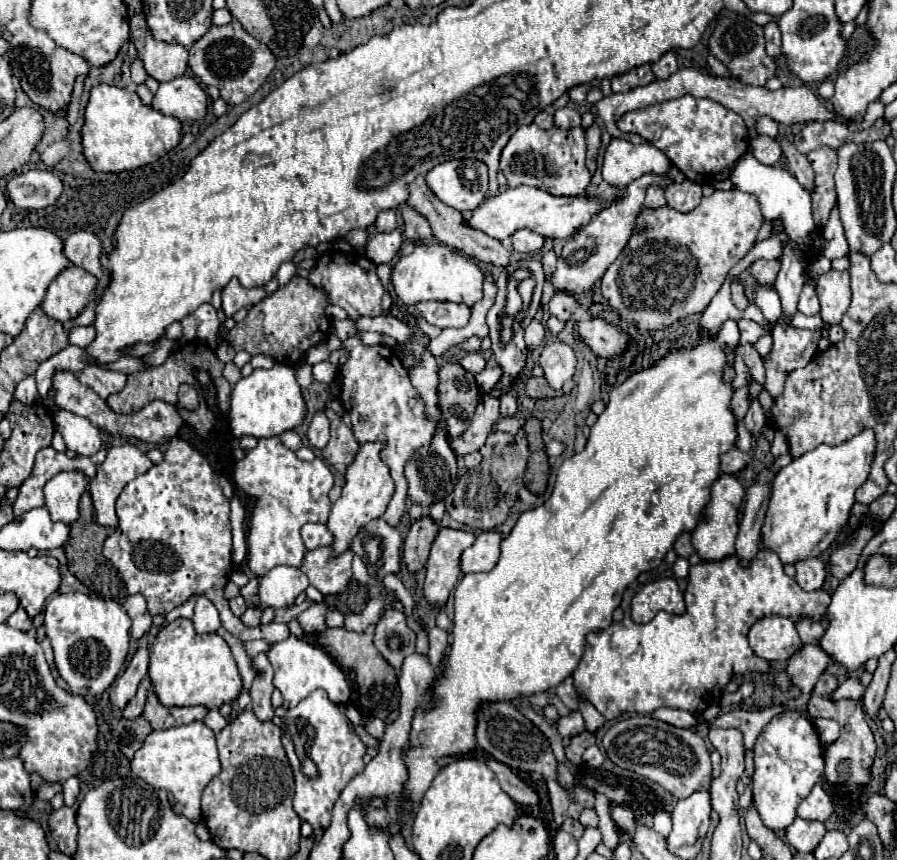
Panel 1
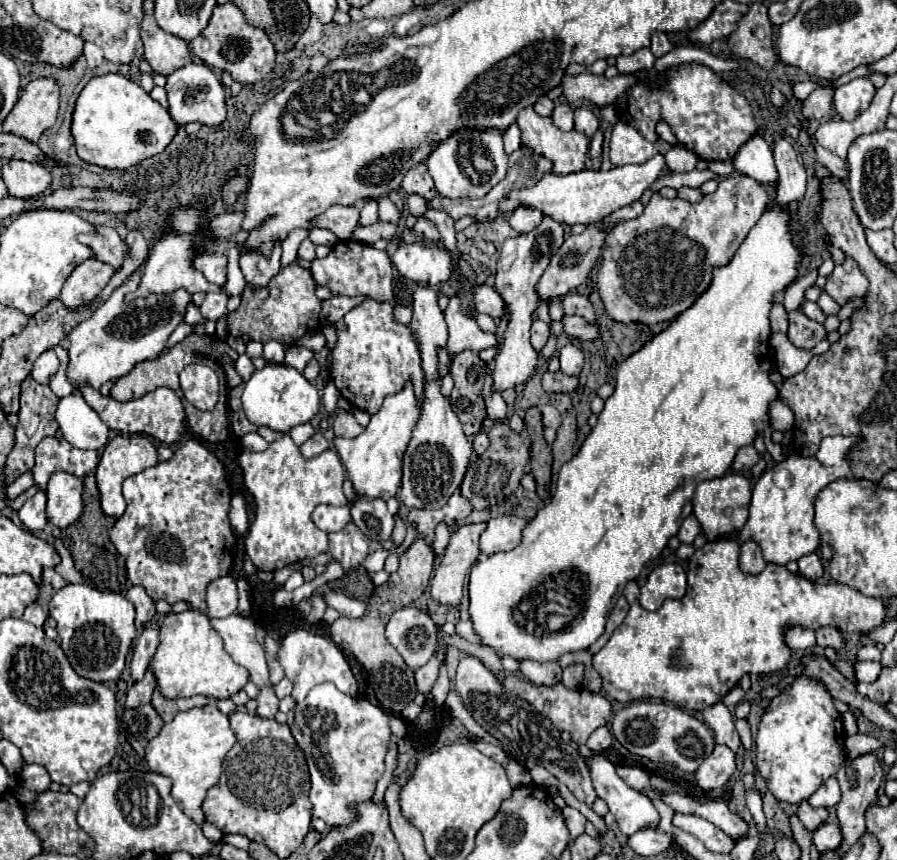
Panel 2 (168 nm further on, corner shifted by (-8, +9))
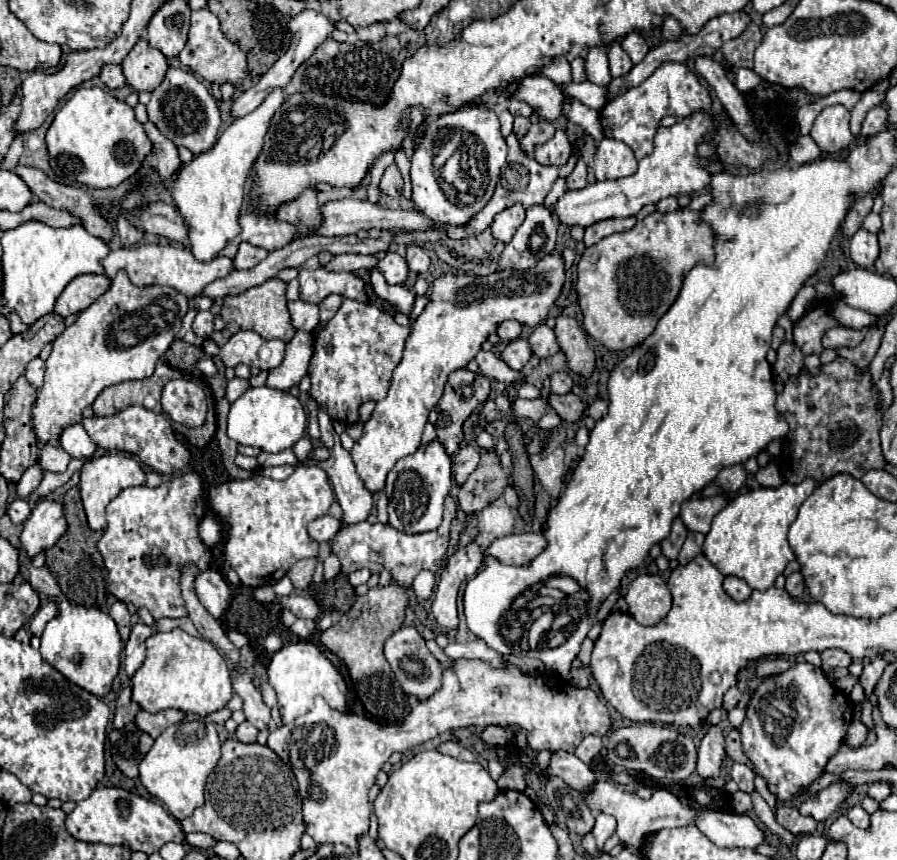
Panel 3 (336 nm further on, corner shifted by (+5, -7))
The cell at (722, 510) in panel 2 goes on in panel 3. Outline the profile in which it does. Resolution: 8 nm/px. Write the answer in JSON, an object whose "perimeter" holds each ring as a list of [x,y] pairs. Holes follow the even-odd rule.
{"perimeter":[[[712,496],[712,498],[690,498],[682,504],[680,510],[680,518],[684,522],[684,526],[690,532],[700,532],[700,534],[708,534],[710,532],[710,524],[714,520],[714,516],[724,510],[730,504],[732,498],[728,496]]]}

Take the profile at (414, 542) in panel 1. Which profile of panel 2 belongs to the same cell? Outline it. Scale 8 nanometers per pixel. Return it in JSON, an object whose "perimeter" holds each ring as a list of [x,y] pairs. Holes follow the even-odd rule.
{"perimeter":[[[421,538],[415,540],[415,544],[401,556],[399,560],[399,568],[397,572],[393,572],[387,580],[387,584],[375,588],[373,598],[369,598],[369,608],[365,612],[365,616],[361,618],[337,618],[331,624],[331,638],[351,650],[351,654],[363,664],[363,668],[369,674],[369,682],[375,690],[375,696],[379,700],[379,704],[391,712],[391,714],[401,714],[403,708],[407,708],[417,694],[417,686],[415,686],[415,678],[413,678],[413,670],[405,664],[405,660],[399,656],[399,652],[387,642],[385,638],[385,624],[389,620],[389,616],[405,606],[411,606],[427,588],[429,578],[431,578],[431,570],[433,570],[433,550],[431,546],[427,546]]]}

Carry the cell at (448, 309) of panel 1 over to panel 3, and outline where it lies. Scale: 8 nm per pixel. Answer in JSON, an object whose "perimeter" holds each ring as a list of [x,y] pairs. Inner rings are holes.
{"perimeter":[[[504,320],[502,324],[498,324],[496,328],[496,334],[500,336],[502,342],[510,342],[514,338],[518,338],[522,332],[522,326],[516,322],[516,320]]]}

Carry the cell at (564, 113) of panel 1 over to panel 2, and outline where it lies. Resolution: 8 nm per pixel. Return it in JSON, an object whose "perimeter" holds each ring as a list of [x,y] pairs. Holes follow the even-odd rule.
{"perimeter":[[[567,102],[555,106],[555,110],[553,110],[553,114],[551,114],[551,120],[553,120],[553,124],[555,124],[557,128],[561,128],[561,130],[571,130],[571,128],[573,128],[573,108],[571,108]]]}

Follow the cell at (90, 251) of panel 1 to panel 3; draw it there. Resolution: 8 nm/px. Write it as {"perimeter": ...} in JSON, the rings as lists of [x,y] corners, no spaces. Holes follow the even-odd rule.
{"perimeter":[[[146,244],[146,246],[134,246],[134,248],[118,248],[112,250],[106,258],[100,260],[104,274],[114,280],[118,270],[126,270],[128,278],[136,286],[172,286],[174,290],[182,292],[188,298],[200,296],[204,286],[214,282],[216,278],[226,276],[234,266],[230,258],[214,258],[210,262],[200,262],[192,256],[190,250],[186,248],[176,248],[176,246],[160,246],[160,244]]]}

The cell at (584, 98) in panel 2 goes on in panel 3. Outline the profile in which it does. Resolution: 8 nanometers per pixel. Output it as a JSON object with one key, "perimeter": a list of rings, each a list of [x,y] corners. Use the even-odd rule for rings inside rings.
{"perimeter":[[[532,76],[522,80],[522,88],[518,88],[514,96],[528,102],[534,112],[548,122],[558,120],[564,114],[564,102],[572,100],[560,86],[556,86],[546,76]]]}

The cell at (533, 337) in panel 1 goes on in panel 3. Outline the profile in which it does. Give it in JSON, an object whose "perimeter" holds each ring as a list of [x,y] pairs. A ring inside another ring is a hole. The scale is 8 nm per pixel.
{"perimeter":[[[516,338],[512,340],[504,352],[502,352],[502,360],[512,368],[512,370],[522,370],[522,366],[530,360],[532,350],[526,338]]]}

